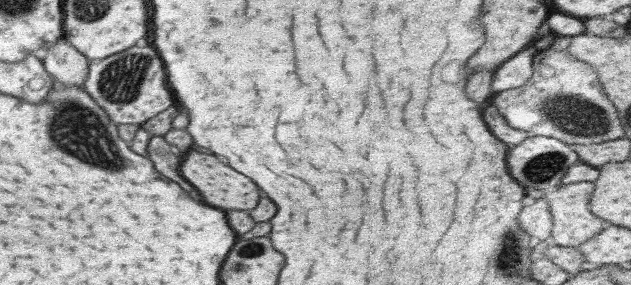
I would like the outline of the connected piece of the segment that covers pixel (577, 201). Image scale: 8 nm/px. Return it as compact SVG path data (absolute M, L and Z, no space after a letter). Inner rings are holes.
M580 182L566 187L561 186L554 191L548 191L544 198L550 198L552 205L552 218L554 230L552 230L551 242L564 247L580 247L588 241L602 234L612 225L610 221L598 216L593 209L592 201L596 192L596 183Z

